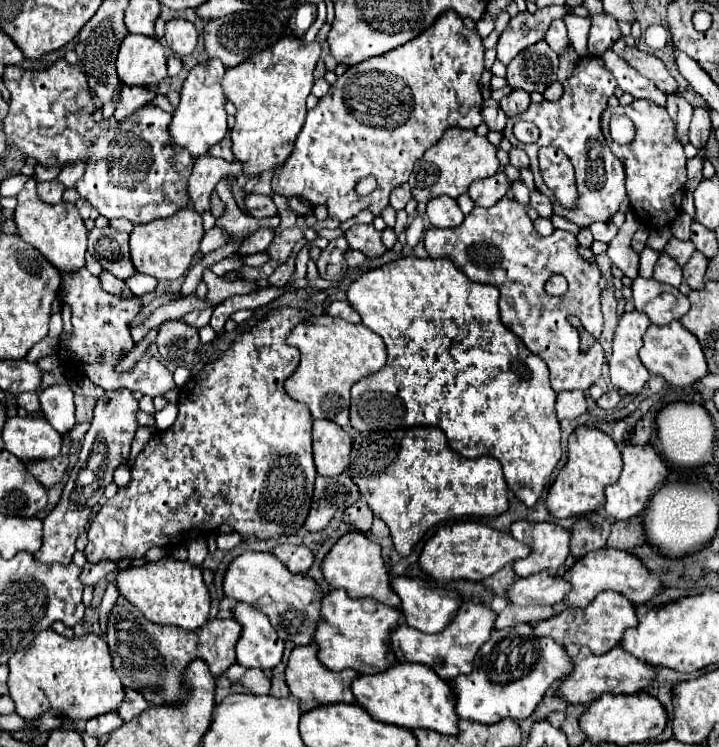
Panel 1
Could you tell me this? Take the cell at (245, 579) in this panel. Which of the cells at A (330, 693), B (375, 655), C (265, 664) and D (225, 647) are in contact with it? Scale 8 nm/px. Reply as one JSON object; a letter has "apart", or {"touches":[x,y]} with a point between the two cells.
{"A":{"touches":[304,645]},"B":{"touches":[319,619]},"C":{"touches":[265,616]},"D":"apart"}

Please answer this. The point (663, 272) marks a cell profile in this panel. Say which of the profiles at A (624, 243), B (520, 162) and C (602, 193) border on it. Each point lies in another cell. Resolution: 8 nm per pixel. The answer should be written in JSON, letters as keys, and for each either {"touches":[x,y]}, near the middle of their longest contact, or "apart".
{"A":"apart","B":"apart","C":"apart"}

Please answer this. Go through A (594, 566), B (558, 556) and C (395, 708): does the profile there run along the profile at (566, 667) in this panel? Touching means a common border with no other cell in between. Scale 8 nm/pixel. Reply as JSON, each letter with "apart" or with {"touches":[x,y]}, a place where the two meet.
{"A":"apart","B":"apart","C":{"touches":[455,700]}}

